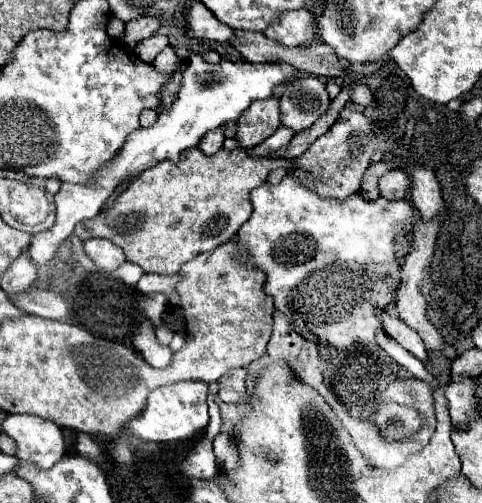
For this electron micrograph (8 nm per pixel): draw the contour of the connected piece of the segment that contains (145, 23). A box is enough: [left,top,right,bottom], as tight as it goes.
[122,16,160,50]

